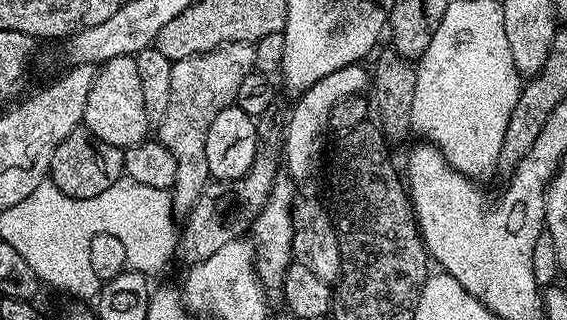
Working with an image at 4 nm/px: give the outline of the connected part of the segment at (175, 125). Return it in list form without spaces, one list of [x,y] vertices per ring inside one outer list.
[[[230,42],[224,46],[218,46],[197,56],[189,56],[185,60],[177,60],[171,63],[171,78],[169,87],[169,108],[165,108],[165,116],[157,123],[157,140],[169,152],[173,152],[173,160],[177,160],[177,168],[180,174],[173,187],[173,201],[176,211],[190,212],[195,207],[195,202],[201,196],[201,192],[207,187],[209,178],[207,175],[207,161],[205,160],[205,140],[209,136],[209,128],[213,120],[225,108],[235,105],[237,88],[255,70],[255,47],[245,42]]]

